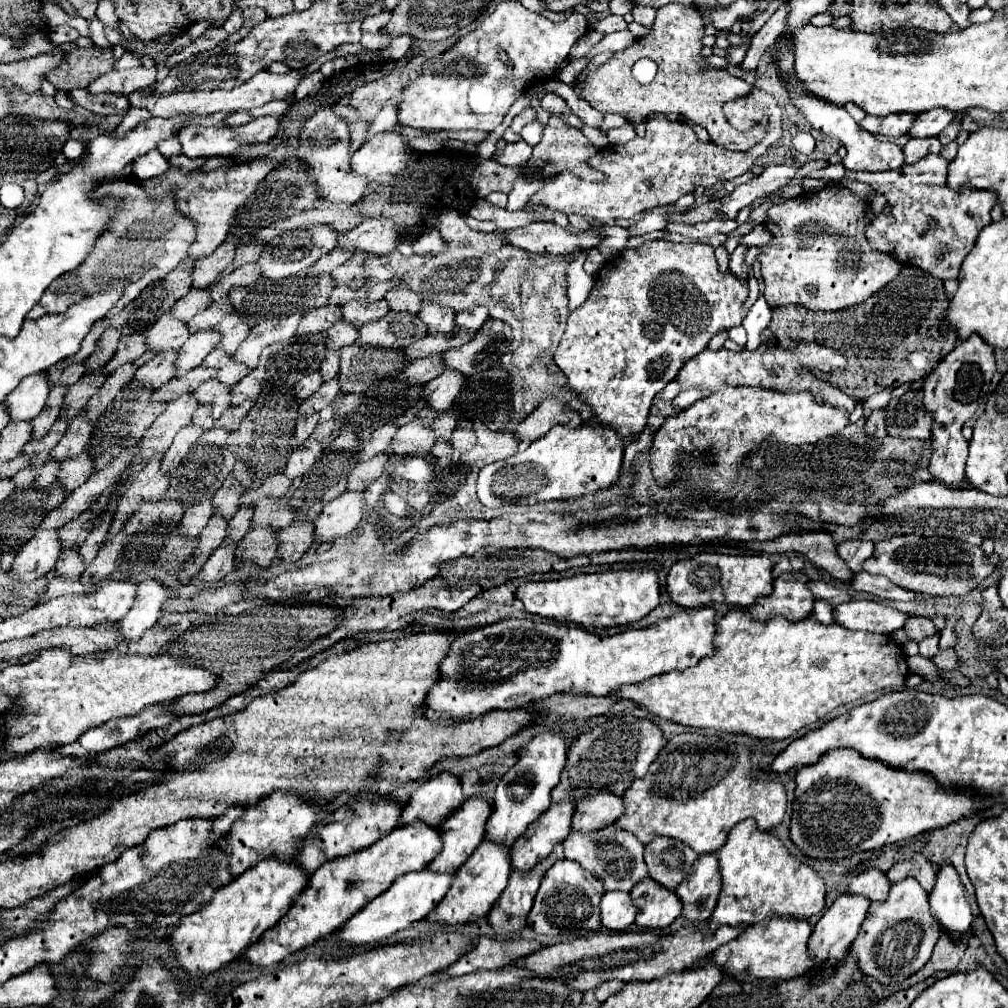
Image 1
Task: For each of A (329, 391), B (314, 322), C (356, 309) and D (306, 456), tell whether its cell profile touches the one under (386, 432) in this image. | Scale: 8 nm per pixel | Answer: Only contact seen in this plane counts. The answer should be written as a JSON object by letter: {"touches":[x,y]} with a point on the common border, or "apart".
{"A":"apart","B":"apart","C":"apart","D":"apart"}

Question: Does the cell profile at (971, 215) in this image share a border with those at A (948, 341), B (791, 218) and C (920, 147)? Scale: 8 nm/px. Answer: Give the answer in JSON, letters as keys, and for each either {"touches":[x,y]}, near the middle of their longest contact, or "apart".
{"A":{"touches":[924,271]},"B":{"touches":[869,240]},"C":{"touches":[921,158]}}

